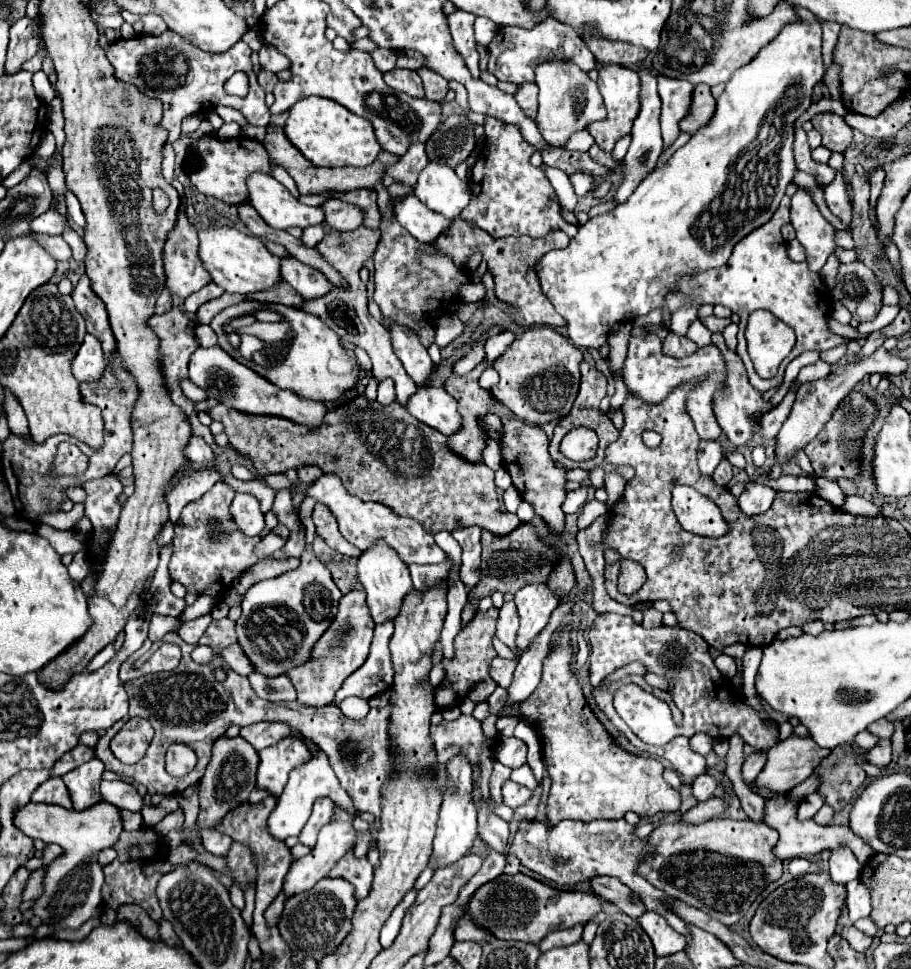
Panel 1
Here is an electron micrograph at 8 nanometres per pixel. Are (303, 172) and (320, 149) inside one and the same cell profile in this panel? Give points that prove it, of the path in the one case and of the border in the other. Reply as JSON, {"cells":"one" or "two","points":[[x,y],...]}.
{"cells":"two","points":[[283,128],[286,138],[304,155],[304,158],[307,158],[309,163],[320,168],[363,168],[377,160],[378,154],[382,151]]}

